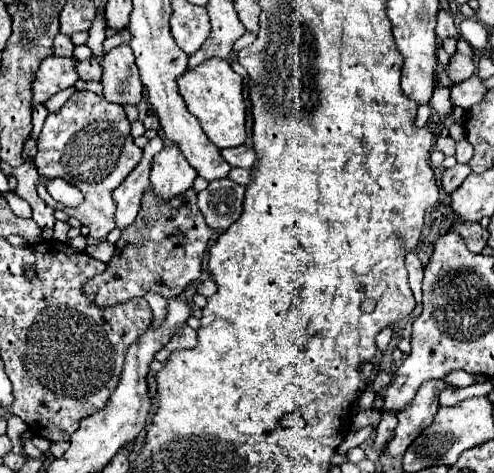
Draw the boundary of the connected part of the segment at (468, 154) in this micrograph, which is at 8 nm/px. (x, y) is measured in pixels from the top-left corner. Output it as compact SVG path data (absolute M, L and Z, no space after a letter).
M464 138L464 140L460 140L460 142L456 144L456 160L468 164L470 158L472 158L472 146L470 146L470 142Z

